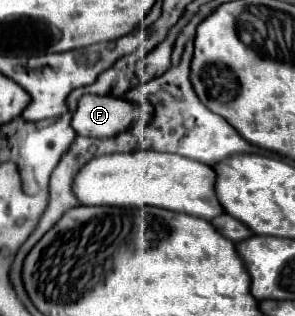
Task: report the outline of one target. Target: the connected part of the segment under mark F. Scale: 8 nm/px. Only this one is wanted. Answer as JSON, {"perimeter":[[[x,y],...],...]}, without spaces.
{"perimeter":[[[83,95],[73,113],[73,129],[83,137],[115,137],[133,123],[147,127],[153,121],[151,103],[139,105],[111,95]]]}

